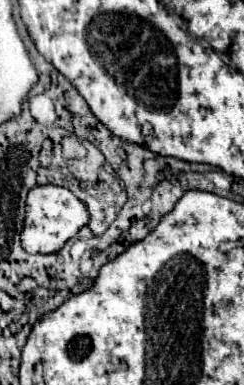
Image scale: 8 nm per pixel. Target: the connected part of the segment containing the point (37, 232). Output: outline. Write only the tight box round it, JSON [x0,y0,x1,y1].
[21,187,89,253]

